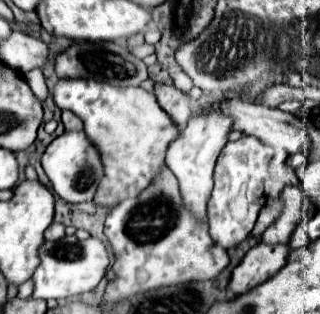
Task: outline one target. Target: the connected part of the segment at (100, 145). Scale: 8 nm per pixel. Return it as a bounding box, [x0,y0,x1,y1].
[52,79,180,207]

